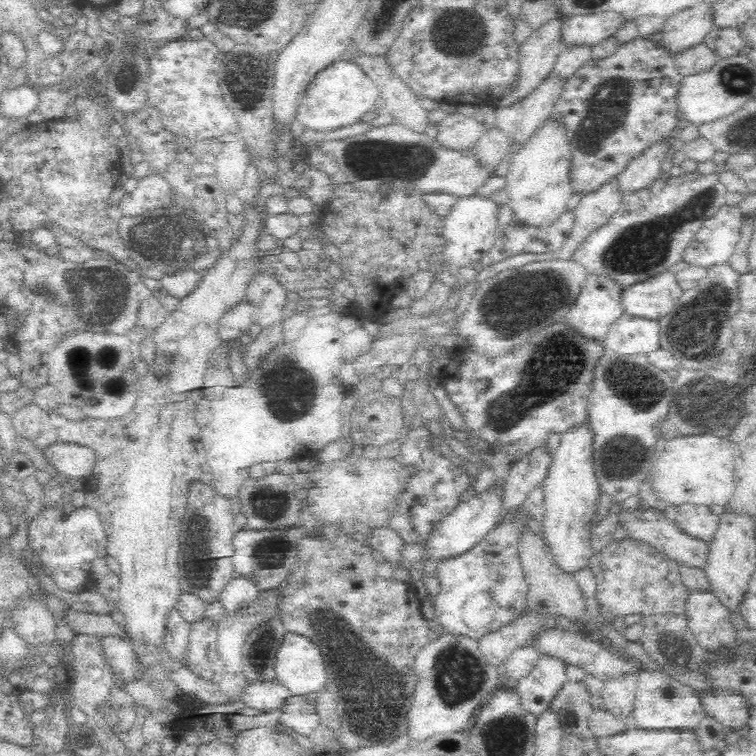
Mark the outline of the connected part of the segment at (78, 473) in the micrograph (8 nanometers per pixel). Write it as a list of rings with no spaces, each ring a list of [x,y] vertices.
[[[54,446],[46,451],[49,463],[58,468],[58,475],[64,475],[70,479],[88,480],[95,470],[96,456],[90,449],[80,446]]]

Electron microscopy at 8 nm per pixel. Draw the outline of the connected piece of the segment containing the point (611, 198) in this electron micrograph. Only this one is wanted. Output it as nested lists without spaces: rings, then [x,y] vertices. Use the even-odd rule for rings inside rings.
[[[615,180],[612,183],[602,186],[598,192],[592,192],[588,196],[577,198],[572,204],[573,227],[568,233],[567,239],[563,242],[564,249],[562,254],[569,257],[570,251],[575,251],[585,240],[586,237],[594,232],[594,229],[606,224],[606,221],[618,210],[622,196],[615,191]]]

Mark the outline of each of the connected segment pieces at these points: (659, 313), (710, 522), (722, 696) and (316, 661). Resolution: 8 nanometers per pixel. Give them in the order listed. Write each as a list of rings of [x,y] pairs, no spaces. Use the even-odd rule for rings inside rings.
[[[664,272],[662,275],[651,277],[644,282],[633,284],[621,290],[619,296],[619,307],[621,314],[643,318],[644,320],[658,320],[673,312],[673,304],[684,292],[677,287],[672,272]]]
[[[684,504],[662,506],[662,512],[678,531],[696,538],[700,543],[710,543],[718,526],[718,511],[704,506]]]
[[[701,691],[701,705],[711,735],[722,743],[745,728],[747,712],[739,696],[722,691]]]
[[[286,632],[282,646],[277,652],[275,678],[289,690],[290,695],[313,697],[315,693],[325,688],[327,681],[326,665],[321,651],[311,640]]]

